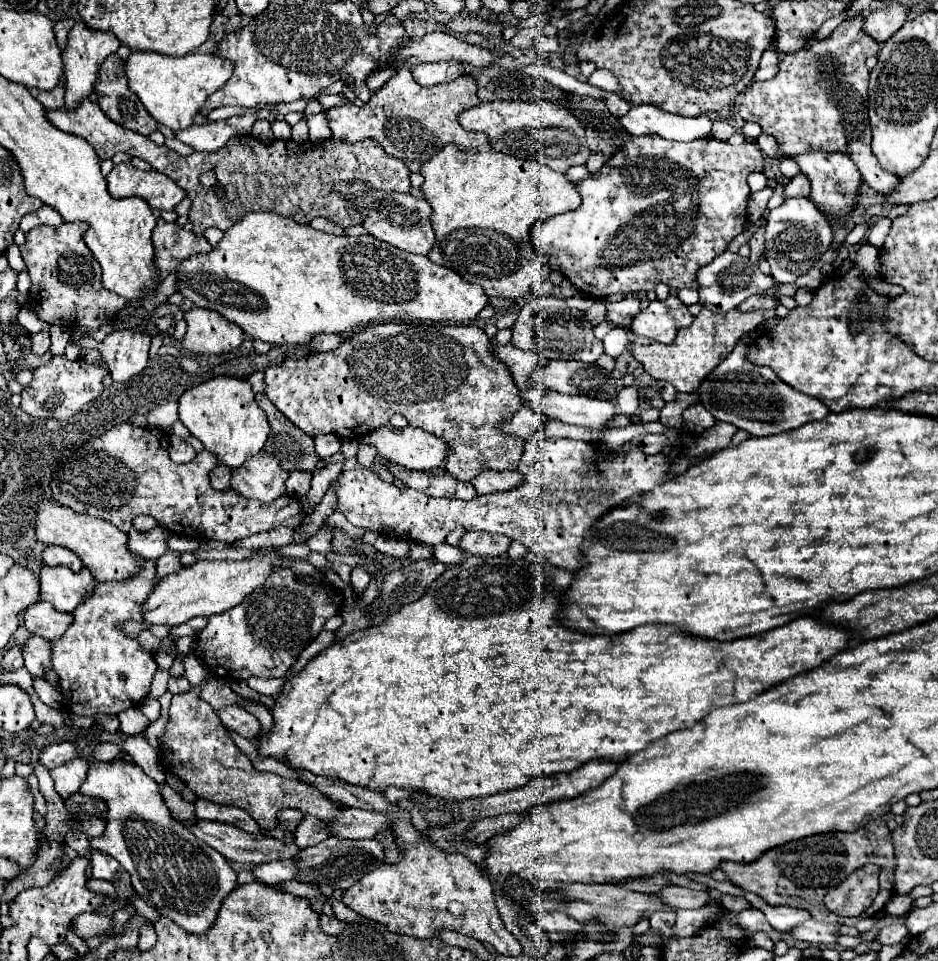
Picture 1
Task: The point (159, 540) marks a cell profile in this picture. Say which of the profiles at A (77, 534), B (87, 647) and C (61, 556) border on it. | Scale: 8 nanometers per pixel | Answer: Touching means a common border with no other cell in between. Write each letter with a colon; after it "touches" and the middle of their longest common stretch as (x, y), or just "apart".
A: touches (128, 548)
B: touches (148, 558)
C: apart

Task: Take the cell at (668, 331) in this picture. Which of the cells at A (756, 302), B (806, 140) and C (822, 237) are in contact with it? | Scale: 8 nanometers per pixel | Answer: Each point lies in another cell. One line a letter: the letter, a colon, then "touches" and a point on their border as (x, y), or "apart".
A: apart
B: apart
C: apart

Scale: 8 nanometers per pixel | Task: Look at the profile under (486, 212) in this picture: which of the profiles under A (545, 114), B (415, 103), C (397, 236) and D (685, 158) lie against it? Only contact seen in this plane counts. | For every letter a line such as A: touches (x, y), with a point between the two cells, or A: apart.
A: touches (526, 159)
B: touches (455, 146)
C: touches (430, 224)
D: touches (551, 217)

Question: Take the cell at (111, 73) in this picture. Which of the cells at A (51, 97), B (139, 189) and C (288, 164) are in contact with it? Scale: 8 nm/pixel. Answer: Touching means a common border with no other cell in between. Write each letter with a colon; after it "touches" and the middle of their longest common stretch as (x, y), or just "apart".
A: apart
B: apart
C: touches (118, 123)

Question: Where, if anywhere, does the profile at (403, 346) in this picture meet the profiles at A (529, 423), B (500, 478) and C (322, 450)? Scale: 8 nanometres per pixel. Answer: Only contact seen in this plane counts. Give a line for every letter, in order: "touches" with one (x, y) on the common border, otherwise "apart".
A: touches (506, 433)
B: touches (494, 470)
C: touches (328, 433)

